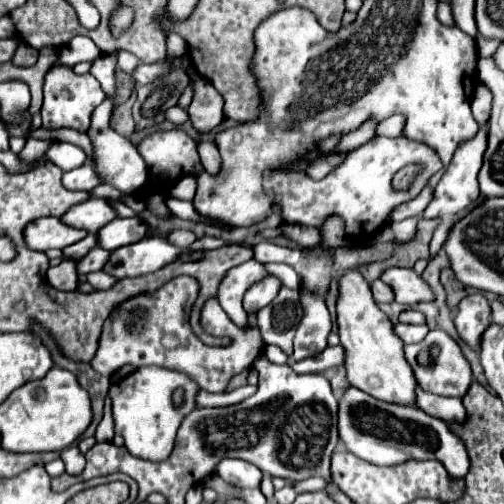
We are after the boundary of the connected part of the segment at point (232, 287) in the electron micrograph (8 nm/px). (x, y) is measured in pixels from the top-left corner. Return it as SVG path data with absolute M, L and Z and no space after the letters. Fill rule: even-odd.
M255 259L241 263L239 267L233 267L231 271L227 271L227 275L223 277L223 283L219 285L217 297L221 307L225 309L225 313L241 327L247 327L247 313L241 305L241 299L245 295L245 291L257 283L259 279L263 279L267 275L267 271L263 269L261 263L257 263Z

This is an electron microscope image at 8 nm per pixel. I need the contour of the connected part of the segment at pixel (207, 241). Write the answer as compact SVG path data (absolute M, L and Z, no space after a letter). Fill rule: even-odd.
M201 237L201 239L197 239L197 241L191 245L189 251L199 251L199 249L217 249L217 247L221 247L221 245L225 245L225 241L215 239L215 237Z

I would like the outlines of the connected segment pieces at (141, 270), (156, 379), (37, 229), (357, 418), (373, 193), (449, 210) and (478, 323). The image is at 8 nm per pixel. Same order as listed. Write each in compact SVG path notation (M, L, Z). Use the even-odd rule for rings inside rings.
M147 237L133 245L111 251L111 259L105 263L105 271L115 279L139 277L161 269L163 265L175 261L181 253L183 249L173 247L163 237Z
M141 367L133 375L113 383L109 387L109 397L111 397L115 433L125 439L127 451L143 459L155 459L155 461L167 459L173 449L175 431L181 419L195 409L197 391L199 391L197 383L189 379L185 373L169 371L165 367ZM177 389L183 389L183 403L179 407L173 403L173 393Z
M57 217L35 219L23 231L27 247L31 247L35 251L45 251L45 249L51 249L51 247L63 249L71 243L81 241L85 235L87 235L87 231L67 227Z
M347 387L339 399L339 439L349 453L373 465L397 465L409 459L439 459L453 477L463 477L469 471L467 447L443 419L435 419L419 407L379 401L355 387Z
M400 136L395 139L389 137L377 137L363 147L351 151L341 165L337 165L329 177L321 181L313 181L301 171L273 171L267 175L267 189L275 197L275 205L283 213L283 221L287 223L303 223L311 227L321 227L323 219L327 215L341 215L347 225L347 235L355 241L369 239L375 231L379 231L389 211L419 195L419 191L425 187L429 177L441 169L441 161L427 145L411 141ZM405 165L423 165L423 169L415 175L413 183L407 189L395 189L393 187L393 175L403 169Z
M481 127L473 139L463 141L457 147L449 167L445 169L441 181L435 187L431 203L427 205L427 209L423 213L427 219L435 219L435 217L443 217L443 215L455 215L461 209L465 209L467 205L471 205L475 199L479 199L481 193L479 193L479 185L477 185L477 173L481 169L485 149L487 149L487 127Z
M479 293L463 297L457 305L457 315L453 321L455 321L459 337L475 353L479 353L479 339L483 337L483 331L491 325L489 301Z

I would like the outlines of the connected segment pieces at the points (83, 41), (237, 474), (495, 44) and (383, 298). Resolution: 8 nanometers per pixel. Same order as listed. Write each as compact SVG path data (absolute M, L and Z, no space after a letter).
M77 35L71 39L71 43L67 43L63 49L59 49L53 67L55 65L73 67L75 63L81 63L81 61L93 61L99 55L101 55L101 51L95 47L95 43L91 43L89 37Z
M223 459L217 467L217 475L227 481L229 485L241 487L241 489L255 489L261 483L261 471L241 459Z
M479 33L476 38L476 43L479 57L489 57L495 53L502 42L499 39L487 39Z
M373 281L371 283L371 293L373 293L373 299L377 303L391 303L393 301L393 291L391 287L387 287L383 281Z

